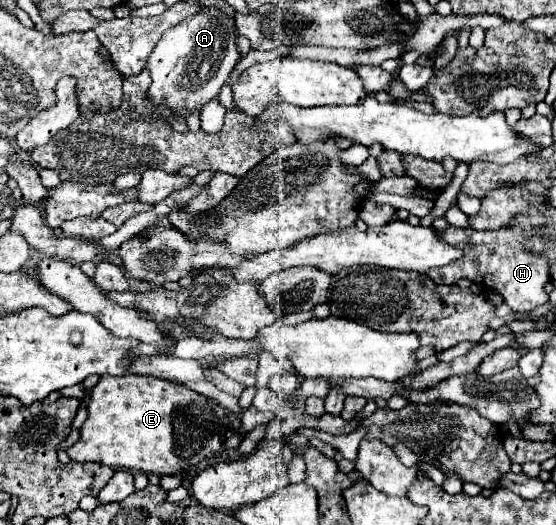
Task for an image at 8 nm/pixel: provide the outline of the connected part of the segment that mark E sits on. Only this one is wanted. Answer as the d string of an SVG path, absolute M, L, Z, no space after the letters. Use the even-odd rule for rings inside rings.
M103 375L91 391L87 411L89 417L81 427L81 439L69 447L69 457L73 461L99 461L109 467L125 467L131 471L155 475L177 475L189 465L197 465L221 455L225 449L225 433L231 429L227 419L217 419L217 415L227 415L219 403L213 403L205 395L191 391L185 385L149 375Z

